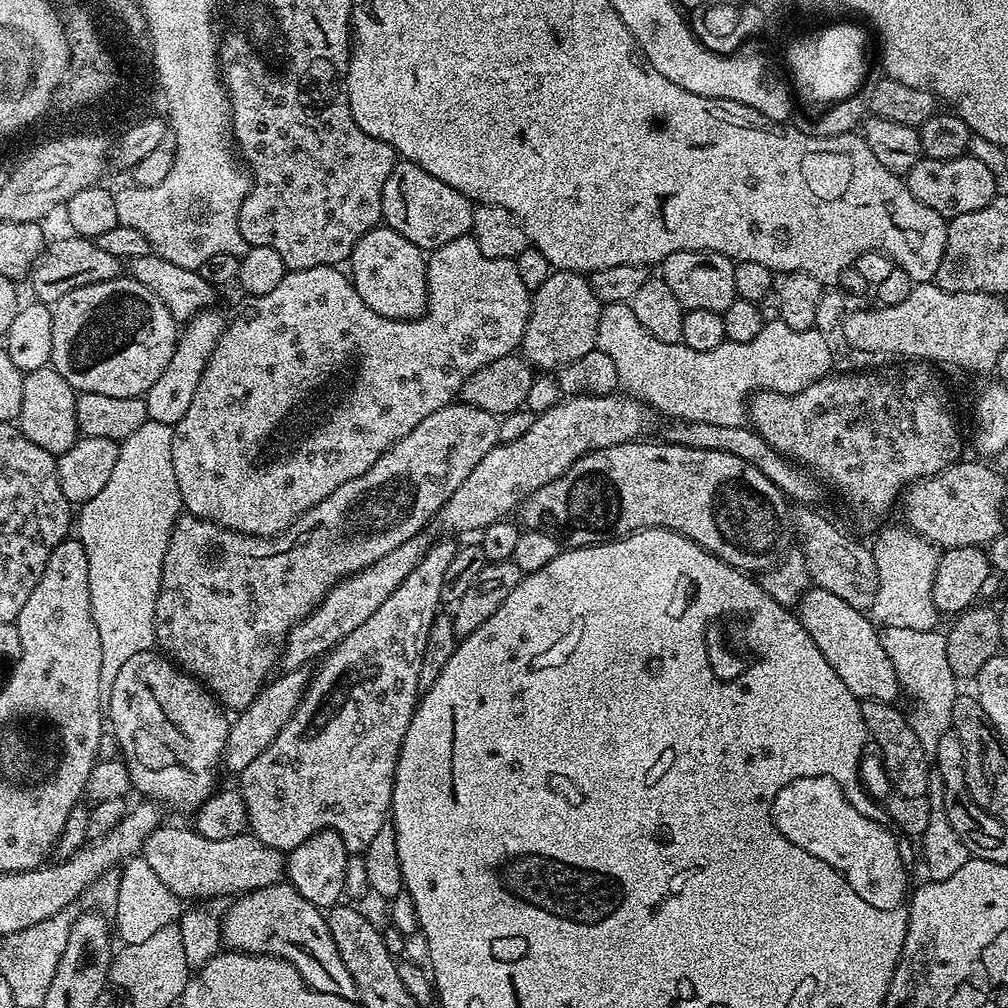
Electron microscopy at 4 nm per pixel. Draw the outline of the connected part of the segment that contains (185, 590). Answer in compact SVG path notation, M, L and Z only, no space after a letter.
M453 402L442 406L438 410L434 410L434 414L430 414L430 418L422 418L422 422L418 422L418 426L414 426L414 430L410 430L410 434L406 434L406 438L391 444L378 458L378 462L374 462L374 466L370 466L370 470L366 470L366 474L338 486L334 490L334 494L322 498L322 502L318 502L318 506L303 512L285 532L279 532L276 536L248 536L244 532L235 532L224 528L213 520L199 520L197 516L181 515L172 528L170 542L166 546L166 558L162 566L162 582L156 603L156 644L159 651L171 657L188 675L196 677L225 709L239 710L250 706L250 702L254 702L254 698L269 679L270 673L268 671L271 670L275 660L277 663L282 652L283 642L288 637L288 631L299 620L311 614L322 602L325 594L338 581L344 580L347 576L353 576L355 572L360 572L363 568L370 567L374 562L378 562L378 558L386 558L386 554L390 554L390 550L394 550L398 546L402 546L402 542L414 538L414 534L425 531L441 506L450 498L450 494L454 494L454 490L458 490L458 486L462 486L462 482L466 482L470 470L474 470L474 466L478 466L478 462L482 462L482 458L486 458L488 451L496 447L499 425L500 420L497 417L492 416L486 410L478 410L478 406L470 406L463 402Z

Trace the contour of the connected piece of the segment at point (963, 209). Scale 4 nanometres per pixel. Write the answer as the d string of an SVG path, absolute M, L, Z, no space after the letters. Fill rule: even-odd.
M971 154L949 160L921 158L906 177L910 194L914 194L914 198L918 198L922 206L930 206L930 210L934 210L947 221L958 218L958 214L982 210L982 206L989 204L998 194L996 182L998 176Z

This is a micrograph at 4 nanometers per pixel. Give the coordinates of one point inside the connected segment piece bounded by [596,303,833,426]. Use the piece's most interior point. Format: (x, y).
(714, 386)

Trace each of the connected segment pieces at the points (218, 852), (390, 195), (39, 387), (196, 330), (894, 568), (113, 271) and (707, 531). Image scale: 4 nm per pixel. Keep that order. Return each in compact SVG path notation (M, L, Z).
M161 825L154 834L147 839L142 858L148 861L154 874L165 883L166 888L181 900L200 896L212 898L214 896L228 896L227 898L262 889L268 885L279 883L286 872L286 858L273 847L266 846L260 839L245 832L234 838L208 839L196 833L191 827Z
M400 160L394 170L386 178L386 186L382 186L382 220L387 227L402 234L402 238L410 238L414 246L431 250L446 246L446 242L454 242L454 238L462 238L472 231L472 210L474 204L462 195L454 186L446 186L446 182L438 182L422 166L412 164L409 160Z
M51 366L39 368L25 375L22 382L22 414L18 421L18 427L34 446L42 446L54 457L59 457L78 438L76 426L76 389L58 374L58 370Z
M207 310L192 317L179 329L170 363L166 365L166 370L162 370L158 382L154 382L154 386L150 386L143 397L150 420L174 426L182 414L186 414L194 398L194 390L198 390L198 382L202 382L202 370L206 370L206 362L210 362L210 354L214 354L214 346L225 327L225 317L220 317L216 310Z
M899 527L886 529L876 544L871 545L872 557L878 566L878 594L874 594L870 616L880 628L902 626L903 629L930 631L937 627L934 574L938 570L941 549L907 527Z
M68 234L65 240L56 240L47 245L43 256L36 261L30 273L32 292L37 301L53 305L70 290L78 290L78 286L90 286L94 282L110 282L117 280L122 274L122 261L114 258L114 254L102 250L95 239Z
M629 442L587 452L585 456L578 458L578 462L571 464L562 475L554 478L554 482L546 482L546 486L534 490L534 494L524 499L518 509L518 517L520 516L521 520L519 523L525 529L536 528L540 532L550 534L565 549L605 544L611 540L618 540L621 536L628 536L632 532L641 532L643 528L665 528L690 538L695 544L705 548L711 556L717 556L732 568L739 568L740 571L749 574L767 572L789 551L794 540L794 512L791 507L788 509L789 498L778 490L778 486L774 486L774 482L770 482L770 478L766 478L766 474L762 474L762 470L754 470L750 462L742 462L742 458L734 458L734 454L722 454L722 450L690 450L690 446L678 446L667 442L644 443L648 442Z

